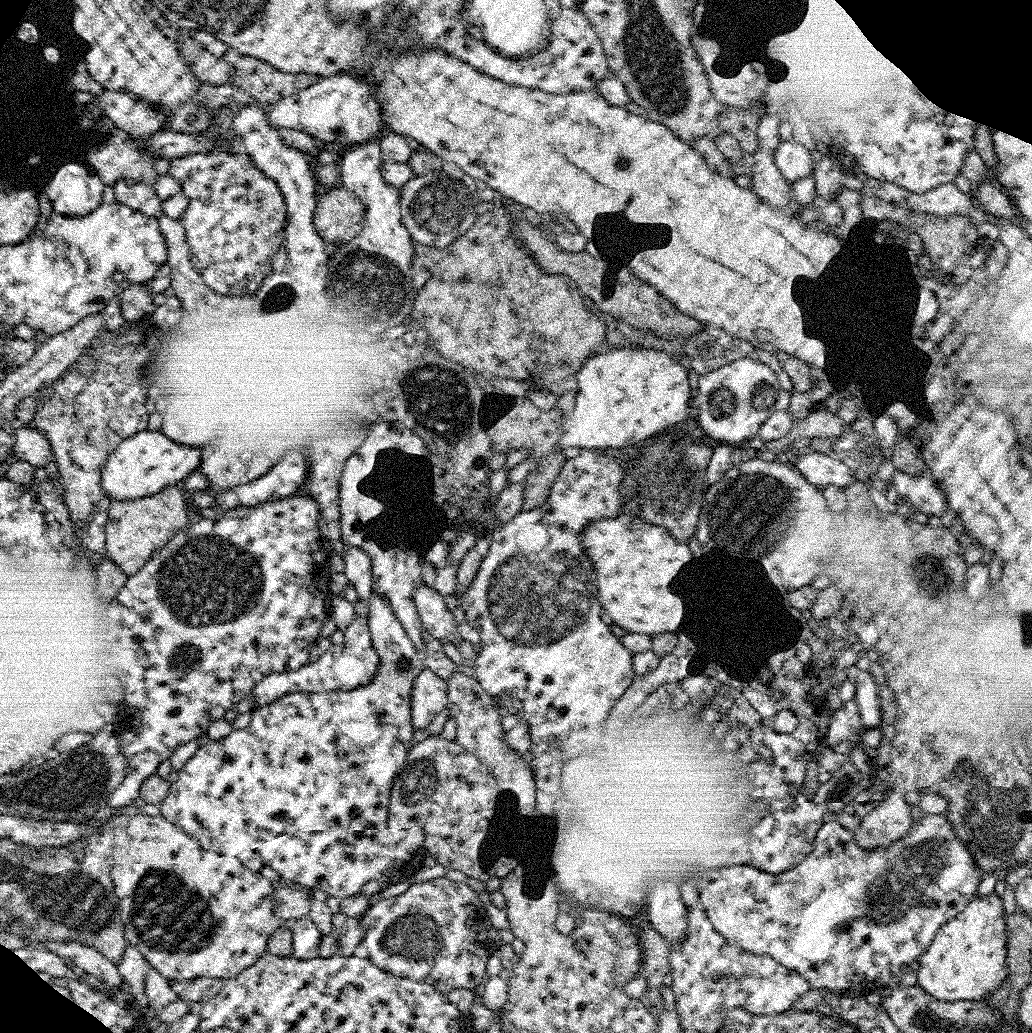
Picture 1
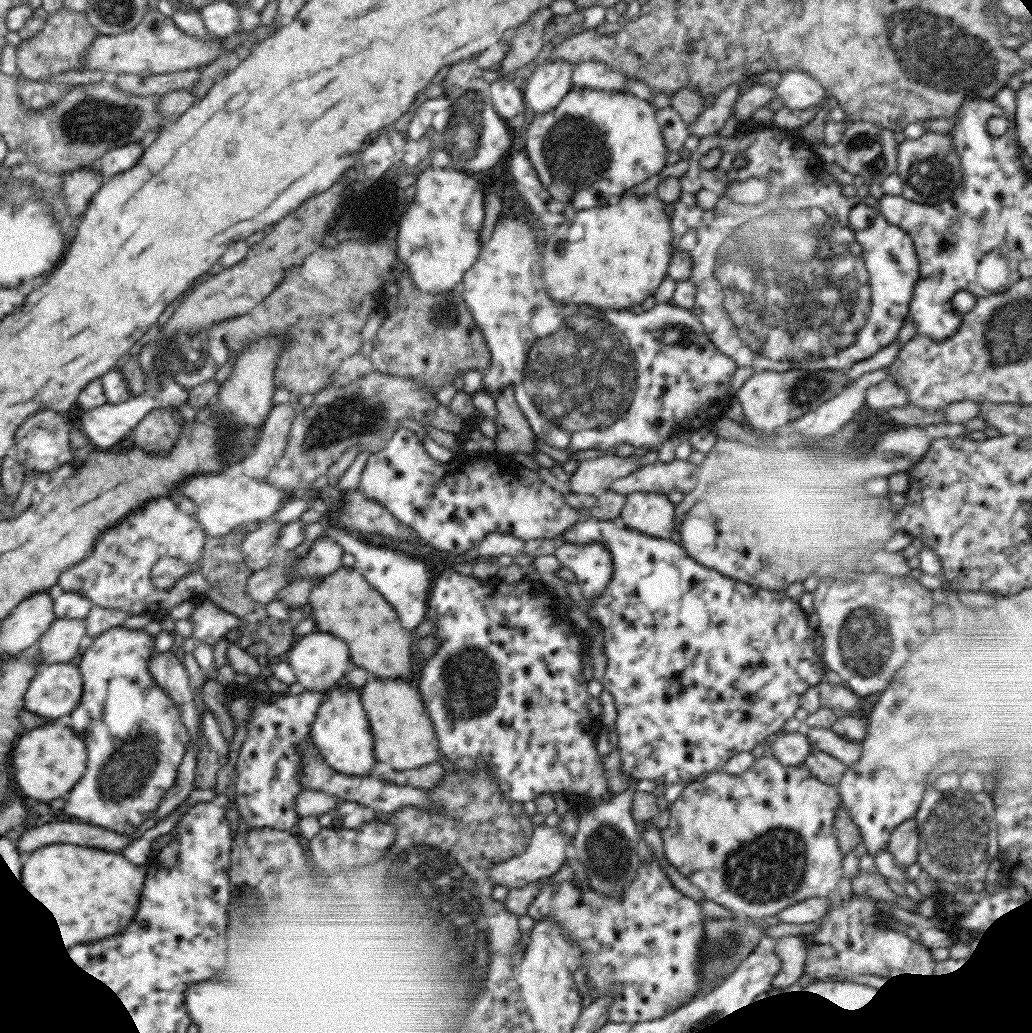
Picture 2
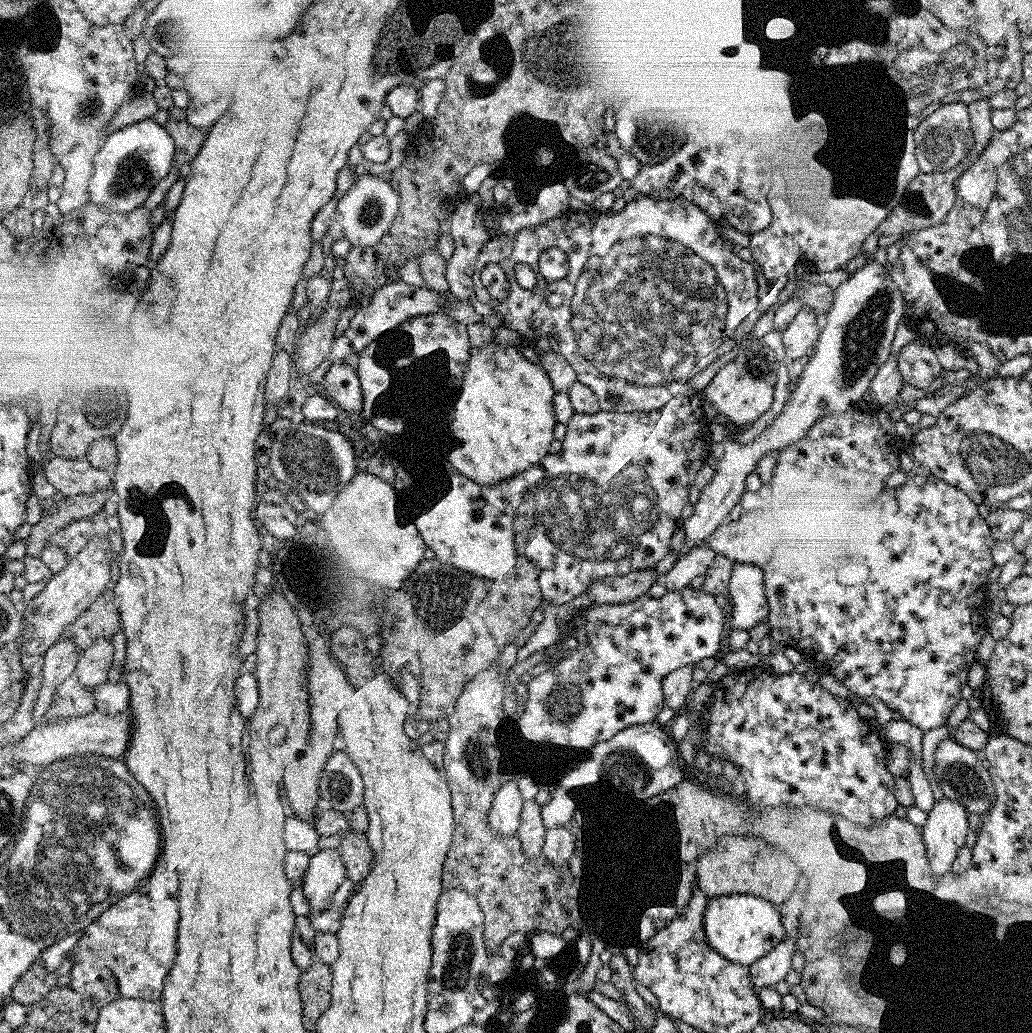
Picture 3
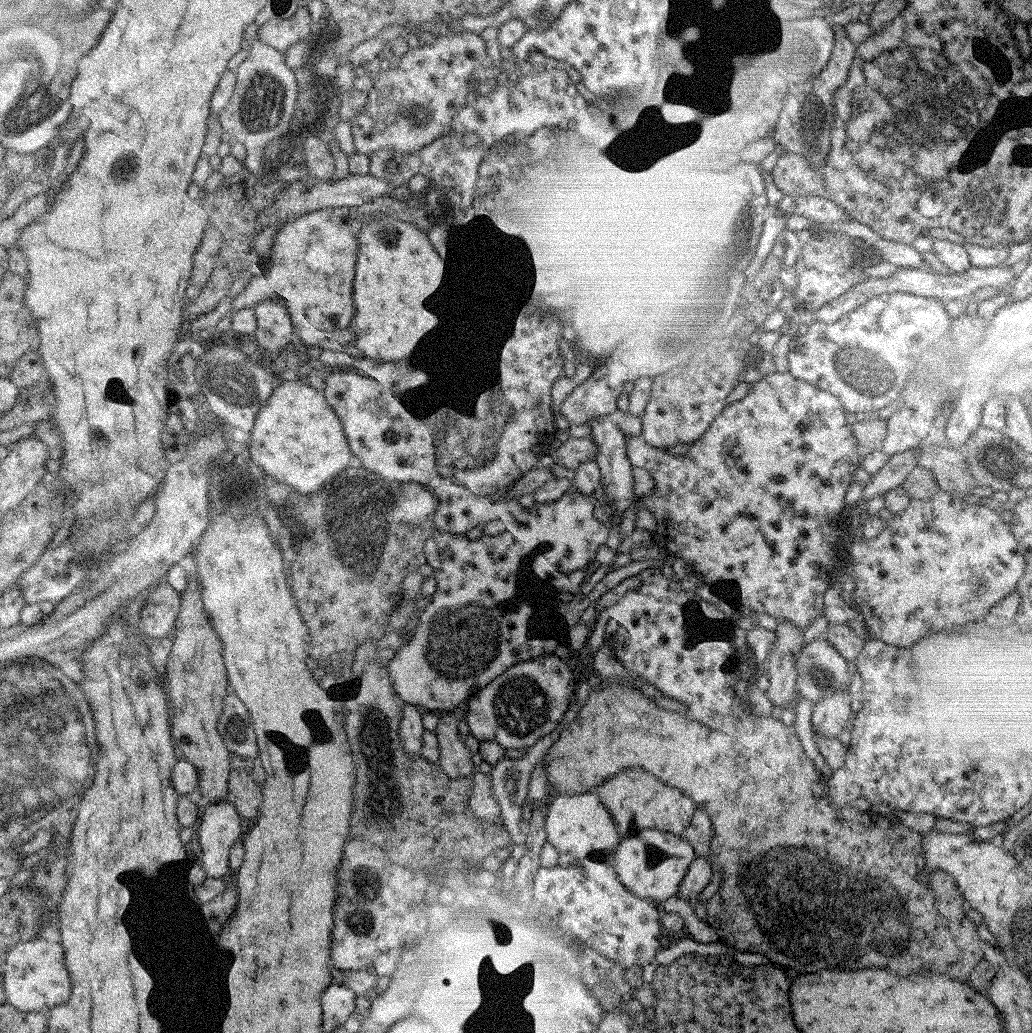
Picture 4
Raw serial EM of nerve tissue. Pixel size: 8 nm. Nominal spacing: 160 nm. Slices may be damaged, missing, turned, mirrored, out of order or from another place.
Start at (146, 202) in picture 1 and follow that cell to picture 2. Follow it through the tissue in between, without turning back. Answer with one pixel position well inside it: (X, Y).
(61, 645)

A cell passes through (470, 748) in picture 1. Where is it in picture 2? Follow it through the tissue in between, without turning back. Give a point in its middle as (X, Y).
(680, 476)

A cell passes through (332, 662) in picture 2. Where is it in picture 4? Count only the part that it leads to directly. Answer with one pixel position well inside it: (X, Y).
(579, 825)

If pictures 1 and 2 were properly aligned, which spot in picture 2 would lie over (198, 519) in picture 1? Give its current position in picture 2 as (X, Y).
(404, 678)

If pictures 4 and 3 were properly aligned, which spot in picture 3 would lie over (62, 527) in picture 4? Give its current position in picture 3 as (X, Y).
(140, 607)

